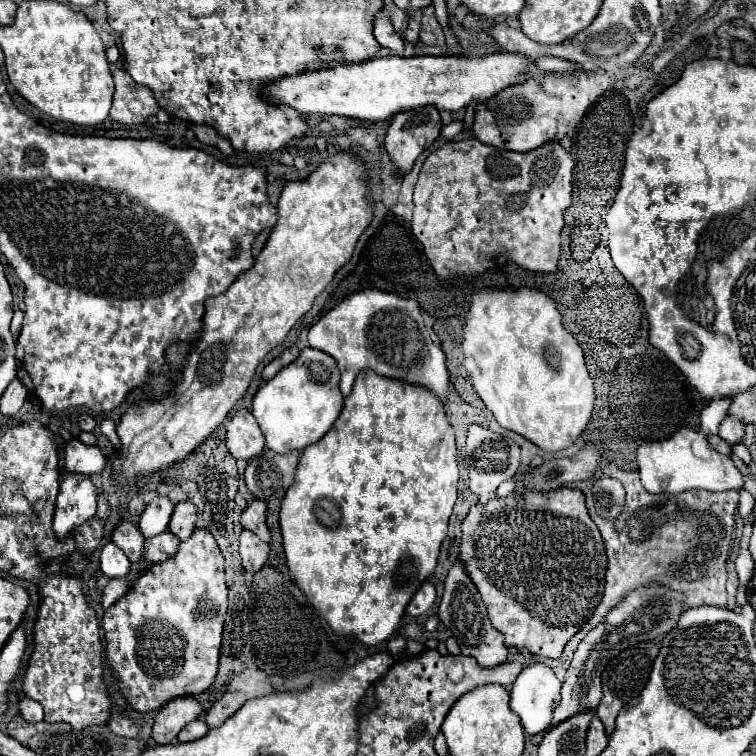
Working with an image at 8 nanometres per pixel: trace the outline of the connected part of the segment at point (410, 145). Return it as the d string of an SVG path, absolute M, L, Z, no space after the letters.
M435 106L405 110L405 114L397 114L397 118L393 118L385 136L385 150L399 172L407 174L415 158L435 142L439 132L441 116Z

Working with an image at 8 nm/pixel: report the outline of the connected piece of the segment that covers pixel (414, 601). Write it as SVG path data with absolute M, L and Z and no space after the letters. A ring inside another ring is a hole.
M427 580L421 584L421 588L413 594L413 598L409 600L409 606L407 606L407 614L409 616L421 616L425 610L429 610L435 602L435 586Z

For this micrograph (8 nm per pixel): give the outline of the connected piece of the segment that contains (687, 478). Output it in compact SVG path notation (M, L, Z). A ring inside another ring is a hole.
M719 398L705 406L700 412L700 427L692 430L682 427L671 438L661 442L645 442L637 450L637 462L641 470L641 484L651 494L679 494L685 490L711 490L723 492L743 486L743 476L735 468L729 456L721 456L709 444L709 436L717 434L720 423L728 414L729 398Z

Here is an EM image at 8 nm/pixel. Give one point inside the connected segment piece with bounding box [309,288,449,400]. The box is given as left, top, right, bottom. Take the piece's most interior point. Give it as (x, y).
(373, 329)

